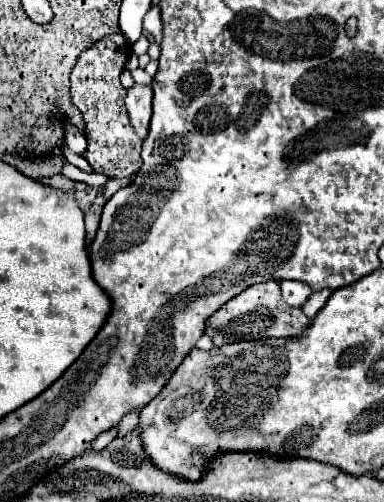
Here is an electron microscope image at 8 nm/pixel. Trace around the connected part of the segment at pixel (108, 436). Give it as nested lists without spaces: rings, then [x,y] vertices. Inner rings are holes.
[[[113,427],[111,431],[105,431],[105,433],[101,433],[97,439],[95,439],[95,443],[91,443],[91,451],[95,451],[95,453],[99,453],[99,451],[103,451],[113,439],[117,437],[117,427]]]

